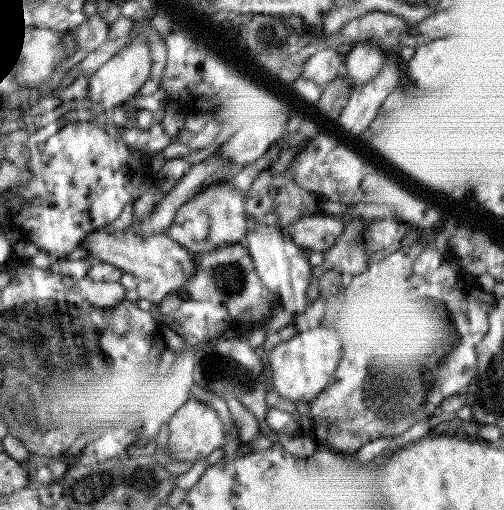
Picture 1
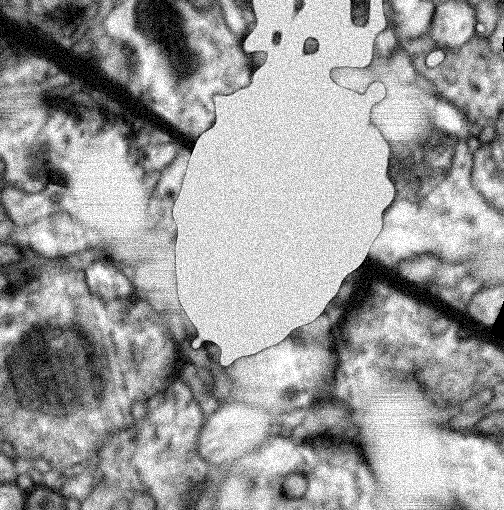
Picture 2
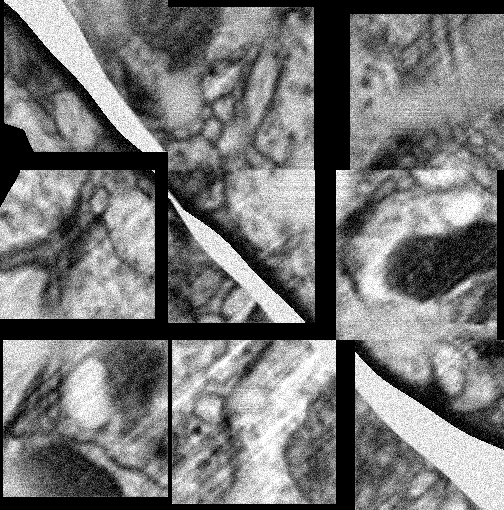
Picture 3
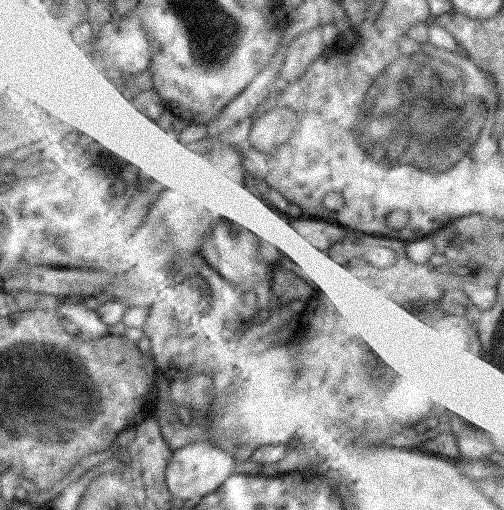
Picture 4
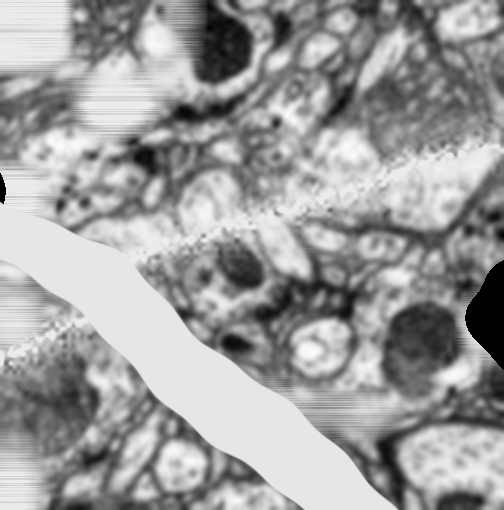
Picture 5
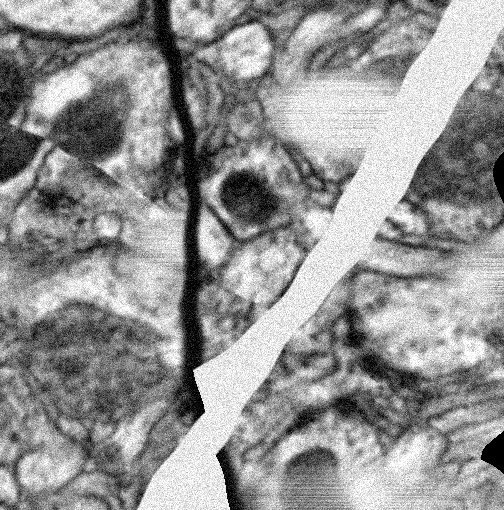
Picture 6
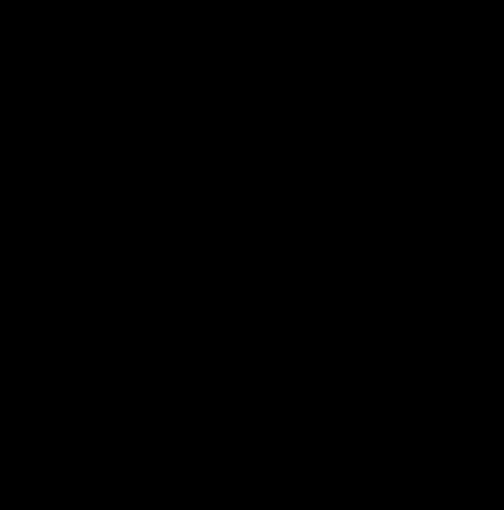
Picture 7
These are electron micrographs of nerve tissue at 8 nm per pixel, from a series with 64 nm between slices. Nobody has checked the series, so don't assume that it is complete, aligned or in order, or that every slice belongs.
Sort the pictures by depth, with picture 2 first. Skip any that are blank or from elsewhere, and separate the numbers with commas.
2, 4, 3, 6, 5, 1

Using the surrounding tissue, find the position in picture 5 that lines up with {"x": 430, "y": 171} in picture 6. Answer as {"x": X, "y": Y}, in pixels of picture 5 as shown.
{"x": 54, "y": 365}

